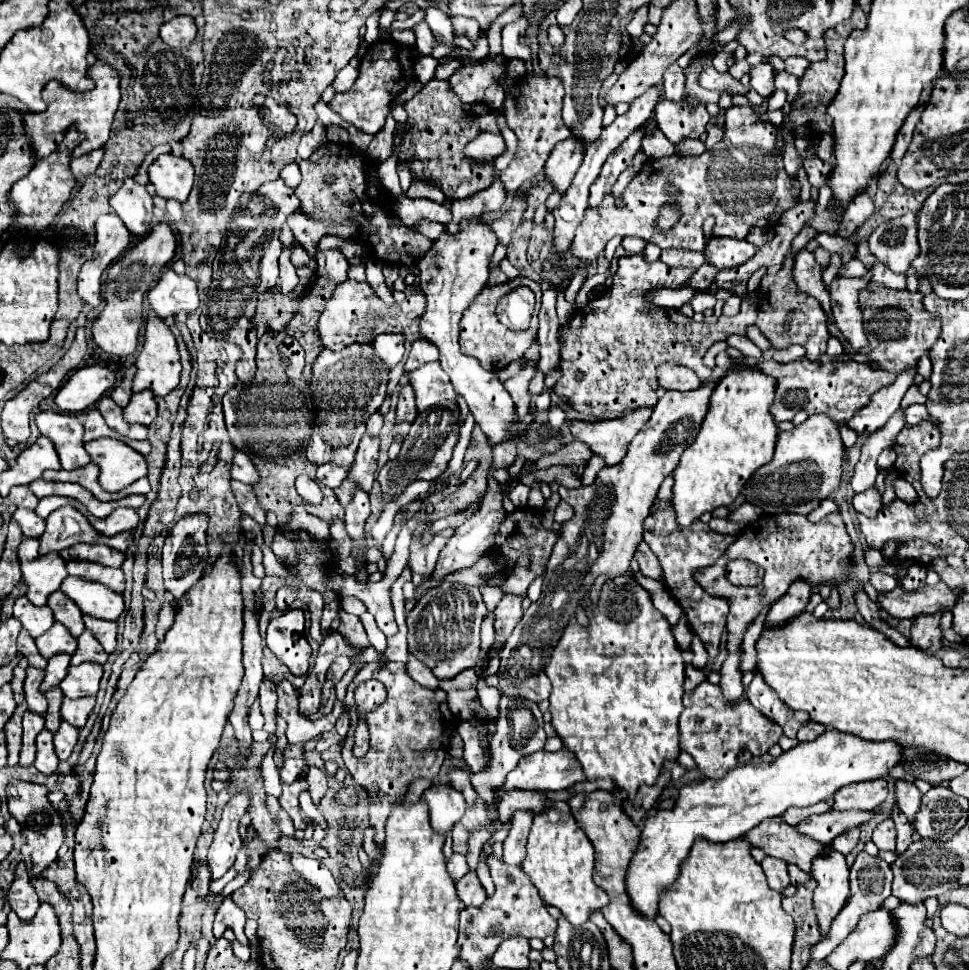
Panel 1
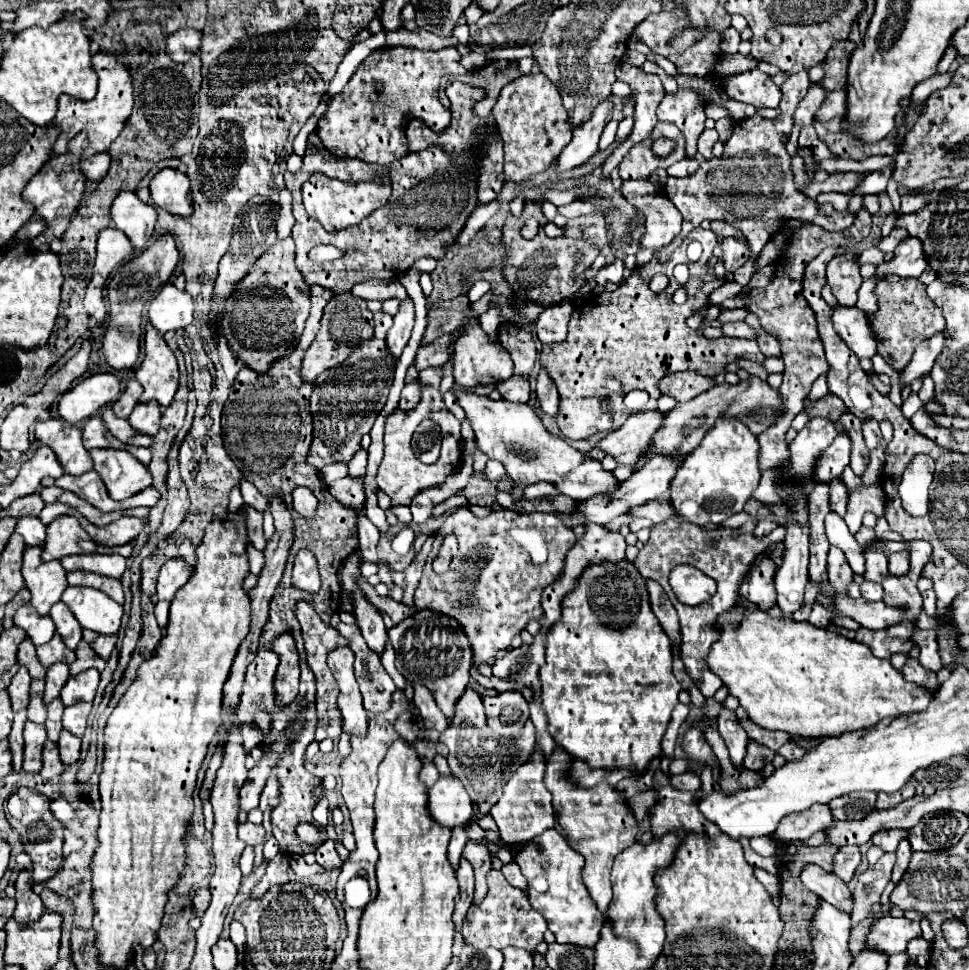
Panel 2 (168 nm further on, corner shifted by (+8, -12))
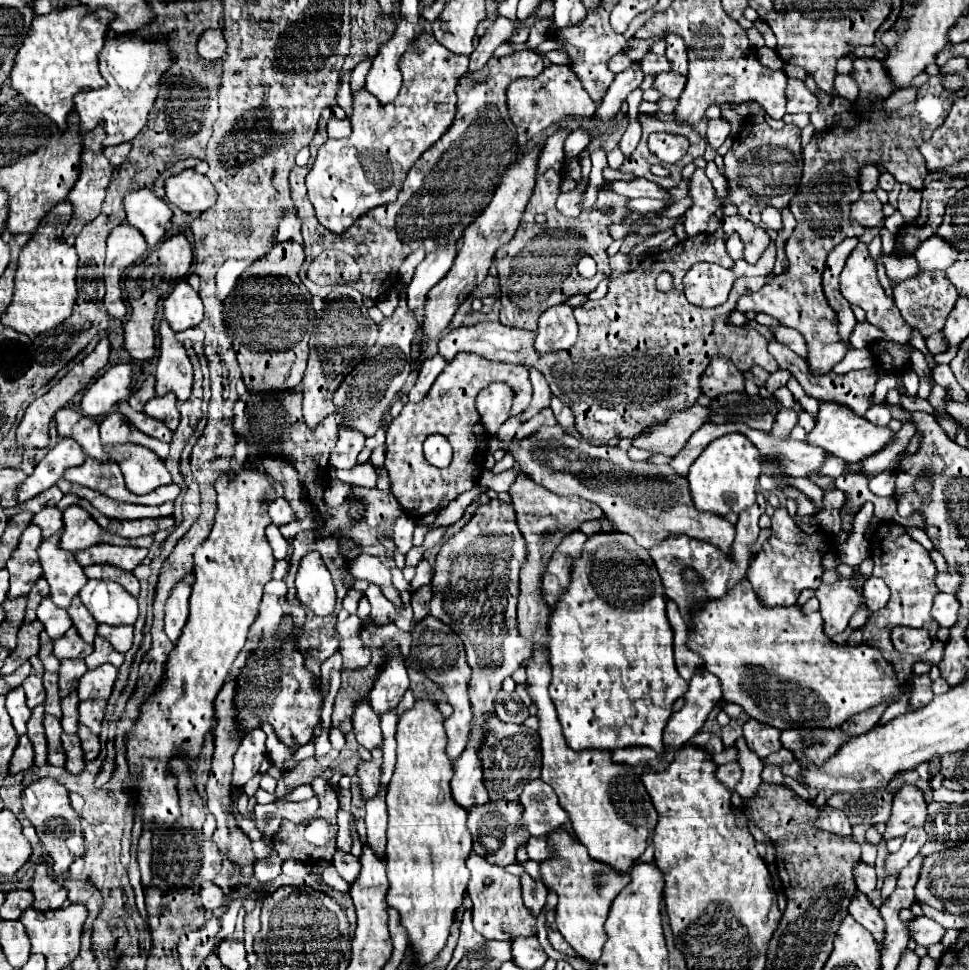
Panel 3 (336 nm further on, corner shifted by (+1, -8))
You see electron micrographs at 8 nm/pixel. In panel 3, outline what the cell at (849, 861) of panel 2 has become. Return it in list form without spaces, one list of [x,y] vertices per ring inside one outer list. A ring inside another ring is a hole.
[[[858,862],[858,866],[854,868],[854,876],[856,876],[856,886],[860,892],[870,894],[876,890],[876,872],[872,866]]]

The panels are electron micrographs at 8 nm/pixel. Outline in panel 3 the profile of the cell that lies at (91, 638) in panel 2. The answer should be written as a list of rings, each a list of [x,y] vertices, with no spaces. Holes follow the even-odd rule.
[[[100,624],[98,626],[98,634],[104,636],[106,640],[110,640],[110,644],[118,650],[118,652],[128,652],[132,648],[132,636],[134,636],[134,626],[108,626],[108,624]]]

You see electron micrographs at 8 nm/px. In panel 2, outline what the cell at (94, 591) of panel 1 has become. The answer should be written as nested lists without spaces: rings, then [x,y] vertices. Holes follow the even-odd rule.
[[[71,586],[63,592],[61,602],[73,612],[79,624],[99,634],[117,634],[121,626],[123,606],[95,588]]]

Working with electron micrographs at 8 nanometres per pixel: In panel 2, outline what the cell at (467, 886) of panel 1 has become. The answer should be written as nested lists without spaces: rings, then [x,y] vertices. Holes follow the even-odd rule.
[[[469,840],[463,856],[471,862],[473,872],[475,872],[475,894],[473,894],[473,904],[479,904],[485,894],[487,894],[487,884],[485,884],[485,874],[487,870],[491,870],[491,854],[487,848],[483,848],[481,844]]]

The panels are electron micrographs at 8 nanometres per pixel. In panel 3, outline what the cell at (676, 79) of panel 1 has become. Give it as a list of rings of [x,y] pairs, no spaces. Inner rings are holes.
[[[668,34],[666,44],[668,44],[666,56],[672,62],[672,70],[686,74],[688,72],[688,48],[684,40],[678,34]]]

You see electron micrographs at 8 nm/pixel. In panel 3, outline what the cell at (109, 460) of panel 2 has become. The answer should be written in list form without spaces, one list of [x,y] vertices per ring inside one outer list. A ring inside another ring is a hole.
[[[138,444],[106,446],[110,460],[118,462],[126,480],[126,486],[134,494],[148,494],[160,486],[172,484],[172,476],[164,462],[148,448]]]

